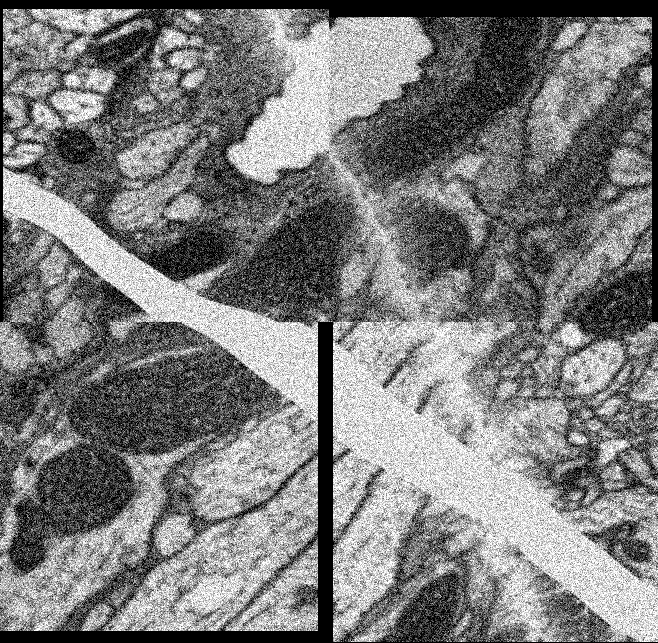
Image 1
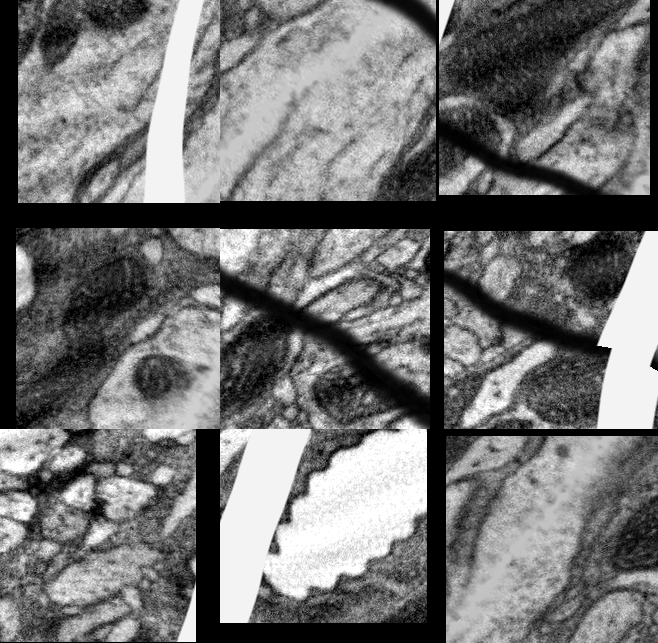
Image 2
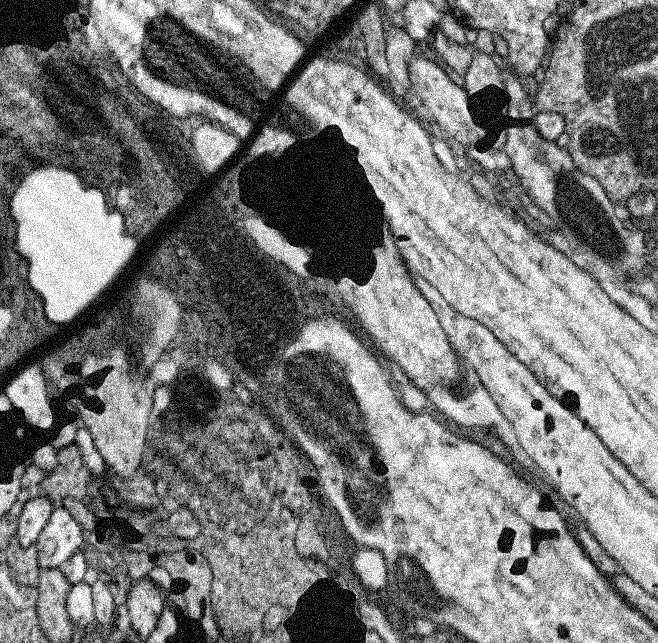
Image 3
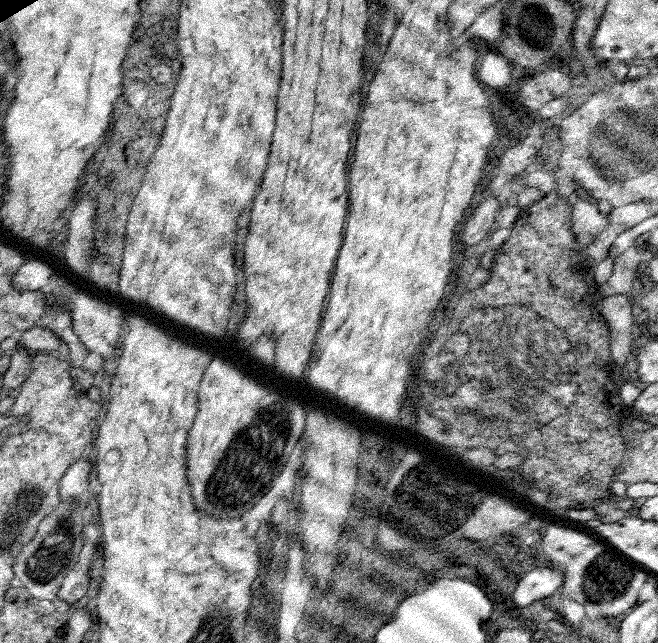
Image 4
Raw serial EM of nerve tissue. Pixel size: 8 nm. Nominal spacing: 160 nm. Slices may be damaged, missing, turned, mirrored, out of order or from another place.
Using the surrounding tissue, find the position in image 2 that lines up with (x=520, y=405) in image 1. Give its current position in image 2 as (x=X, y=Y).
(x=283, y=261)

